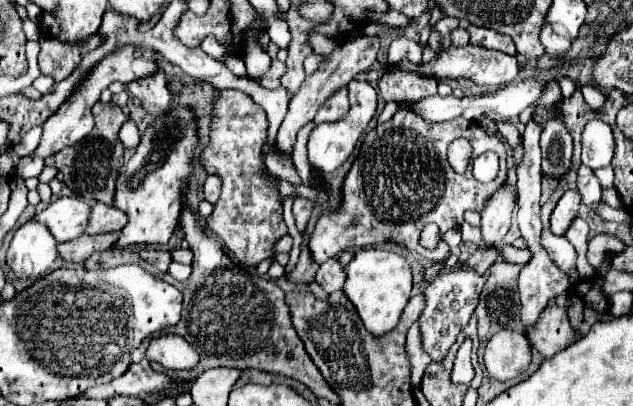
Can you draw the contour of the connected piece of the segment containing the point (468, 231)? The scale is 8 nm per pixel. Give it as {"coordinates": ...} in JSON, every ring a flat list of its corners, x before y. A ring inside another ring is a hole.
{"coordinates":[[464,221,461,226,460,226,460,230,461,230,461,234,462,234,462,241,464,242,473,242,476,245,479,246,479,248,491,248,494,247,492,245,488,245,485,243,485,245,480,245,482,244,482,242,478,239,475,240,475,237,479,237,480,236,480,230,478,228,475,228,473,226,471,226,469,223,467,223,466,221]]}

